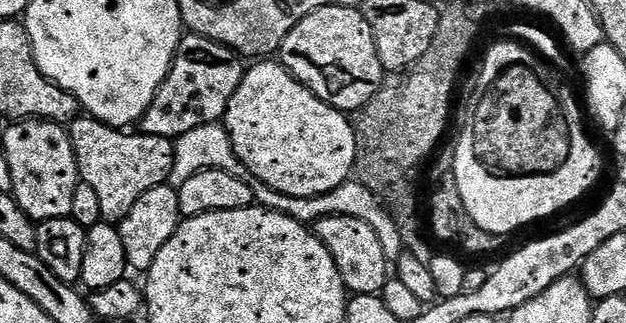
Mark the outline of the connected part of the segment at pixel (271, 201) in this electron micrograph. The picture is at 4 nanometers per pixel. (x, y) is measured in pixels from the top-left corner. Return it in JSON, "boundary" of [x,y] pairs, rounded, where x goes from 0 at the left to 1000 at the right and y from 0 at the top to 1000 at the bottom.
{"boundary":[[[399,542],[395,560],[403,588],[406,622],[412,638],[462,666],[492,700],[505,693],[510,678],[522,669],[565,669],[569,678],[580,681],[583,693],[599,706],[599,718],[605,731],[605,749],[612,762],[613,789],[618,793],[621,808],[631,811],[645,783],[642,734],[636,706],[631,703],[629,681],[625,678],[623,663],[618,659],[604,613],[578,563],[569,557],[550,563],[542,582],[530,585],[529,594],[518,598],[516,607],[465,610],[455,598],[446,598],[442,585],[433,585],[430,573],[420,570],[417,557],[404,542]]]}

